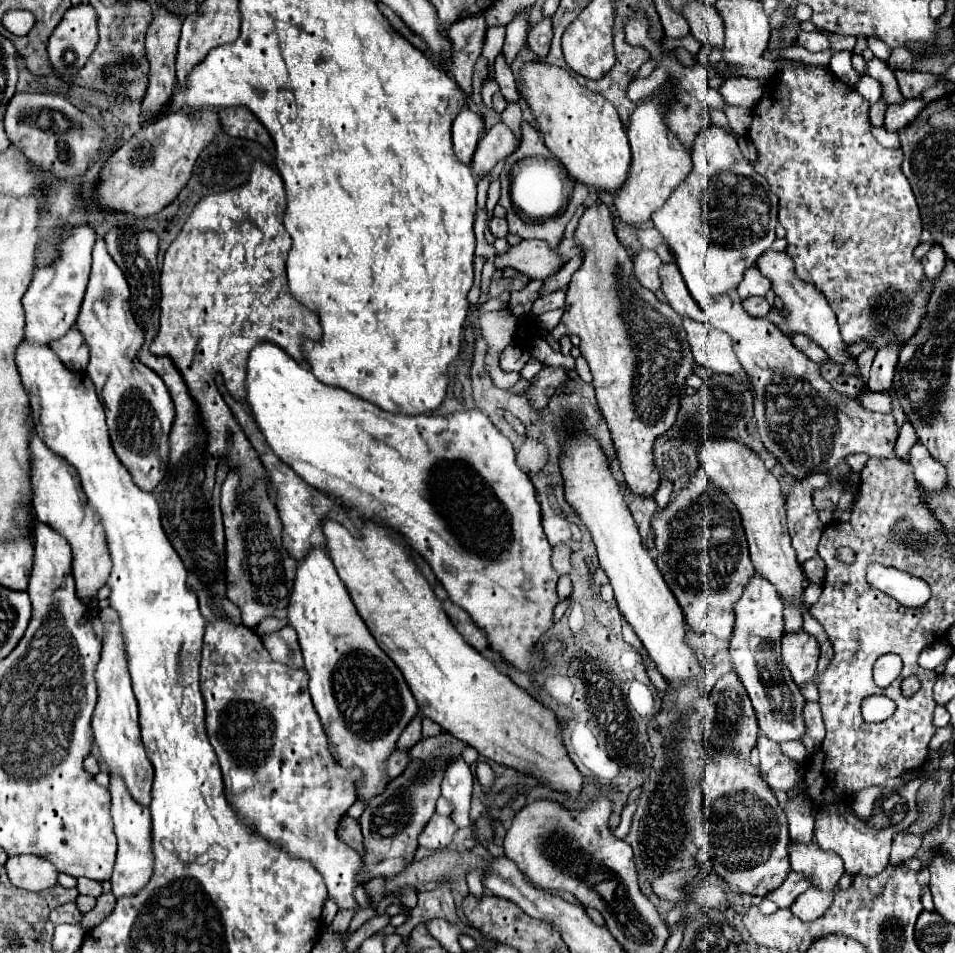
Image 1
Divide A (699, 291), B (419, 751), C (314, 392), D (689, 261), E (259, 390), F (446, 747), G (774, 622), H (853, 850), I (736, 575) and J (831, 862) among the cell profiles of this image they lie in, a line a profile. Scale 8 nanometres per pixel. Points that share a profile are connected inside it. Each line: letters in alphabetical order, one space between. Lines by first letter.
A D
B F
C E
G
H
I
J

